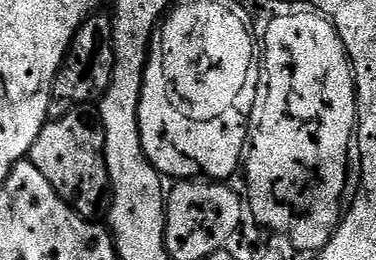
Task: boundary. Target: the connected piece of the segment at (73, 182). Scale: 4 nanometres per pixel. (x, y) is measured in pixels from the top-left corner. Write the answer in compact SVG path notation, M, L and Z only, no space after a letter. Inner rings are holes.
M74 109L71 115L66 115L63 119L51 118L40 129L40 137L36 137L36 141L32 145L28 159L29 162L36 165L36 169L40 169L40 173L44 173L44 177L48 177L48 185L52 185L52 189L56 189L56 193L65 201L68 206L81 215L82 218L91 221L97 220L98 210L103 210L104 204L108 199L108 188L110 185L110 174L106 168L106 134L102 128L101 118L86 115L82 119L81 110Z

